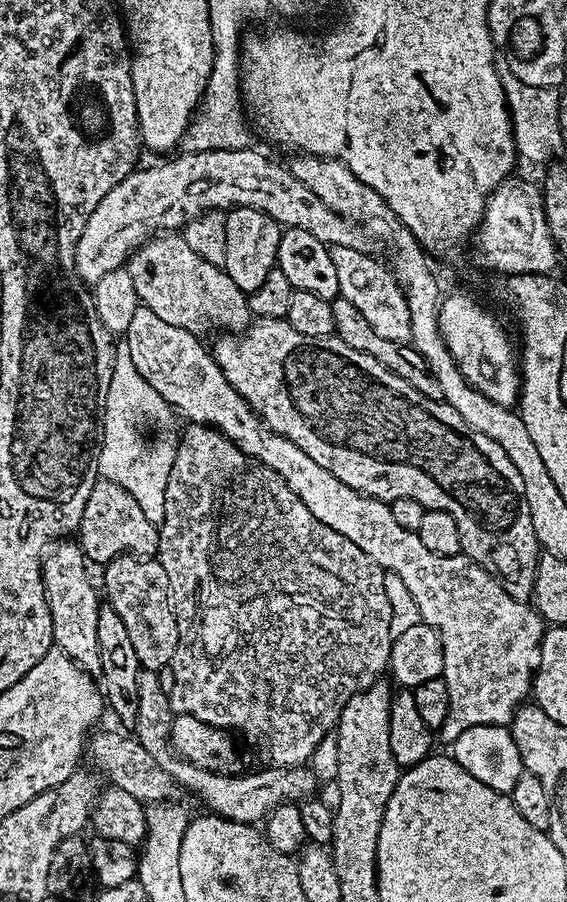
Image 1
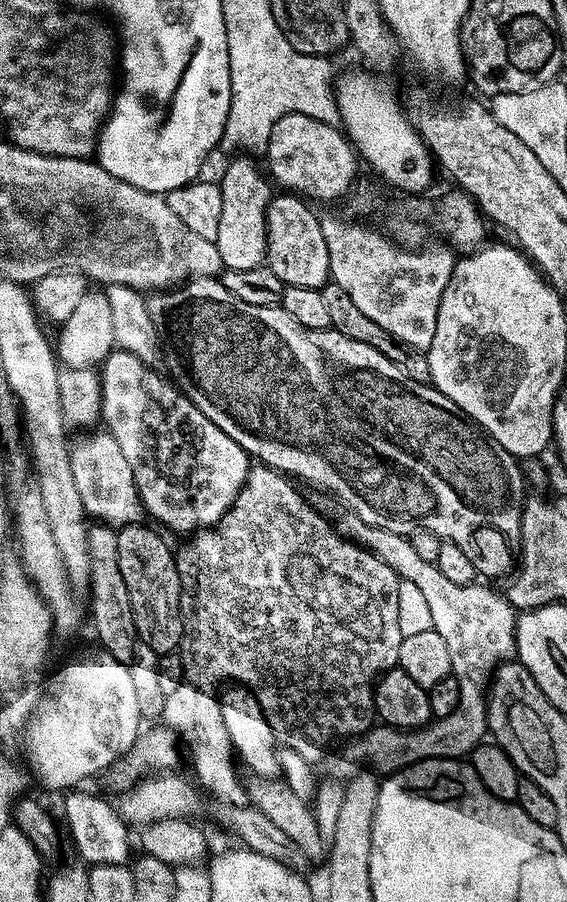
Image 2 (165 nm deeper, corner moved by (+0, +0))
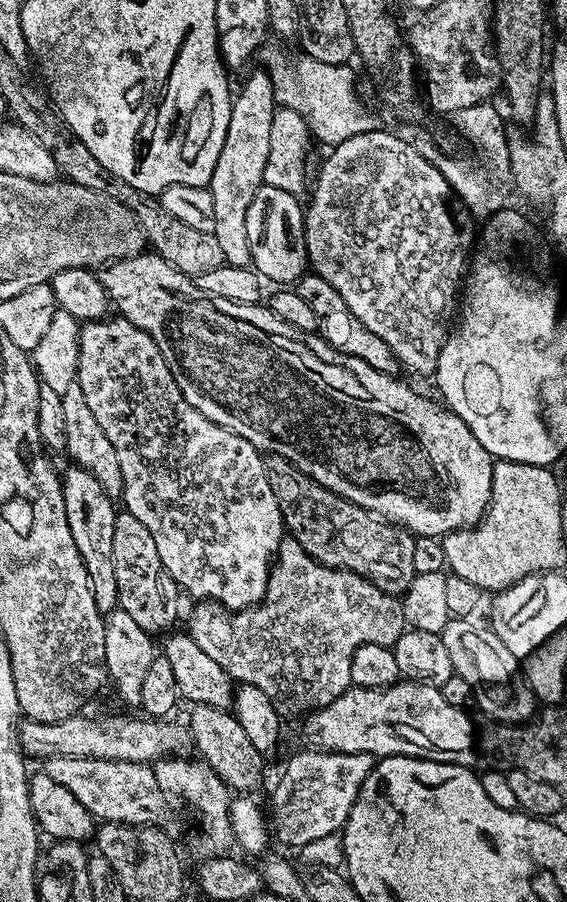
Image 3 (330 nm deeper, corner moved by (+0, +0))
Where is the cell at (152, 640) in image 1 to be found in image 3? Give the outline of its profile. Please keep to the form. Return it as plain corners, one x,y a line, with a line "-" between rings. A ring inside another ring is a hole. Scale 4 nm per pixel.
126,510
117,511
114,522
114,578
118,578
119,611
130,614
142,630
157,634
175,622
181,593
162,566
162,558
158,558
158,546
154,546
150,530

